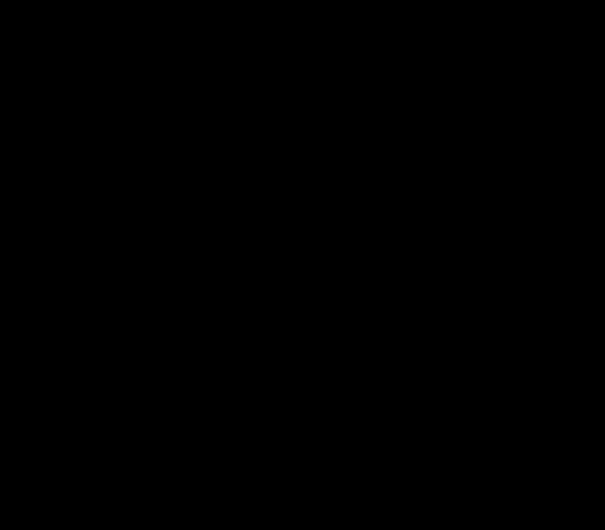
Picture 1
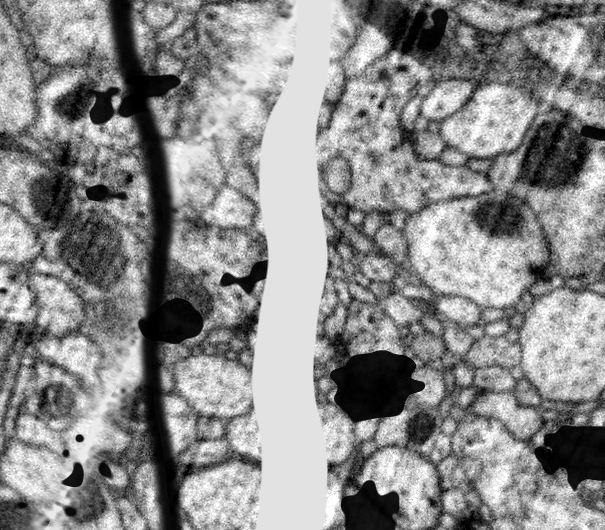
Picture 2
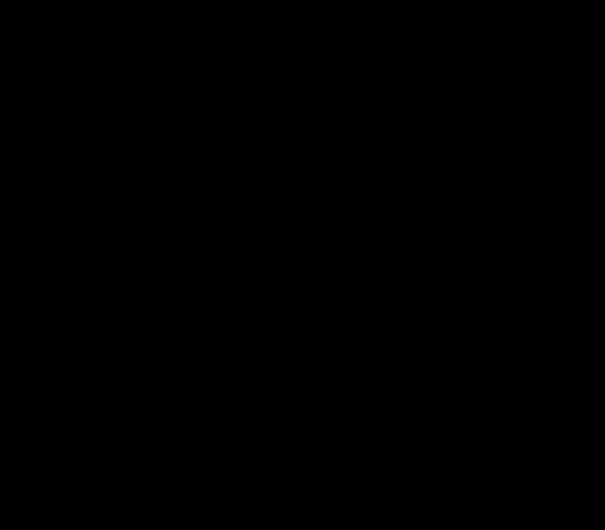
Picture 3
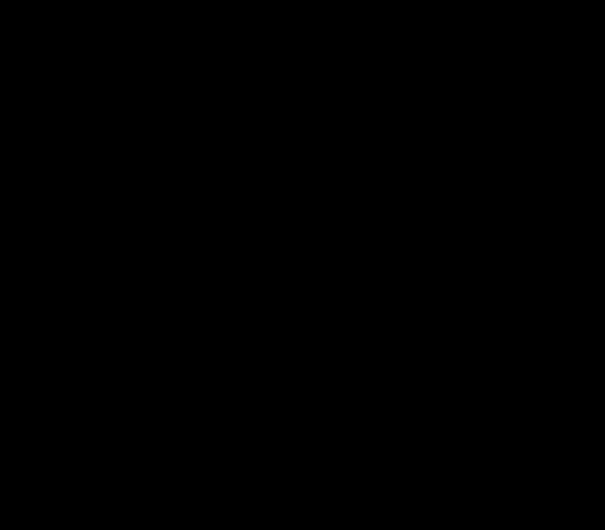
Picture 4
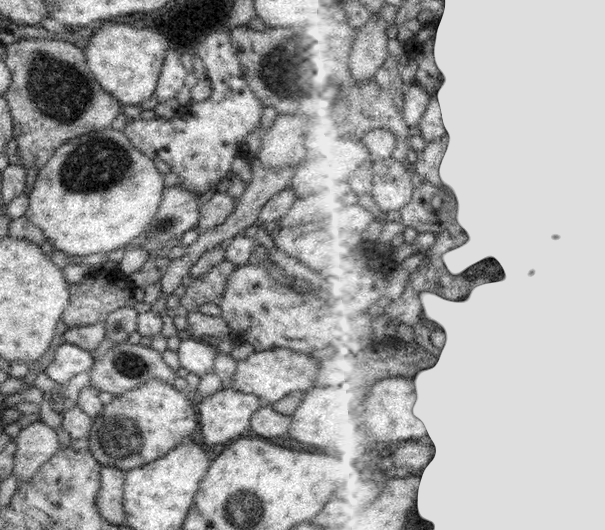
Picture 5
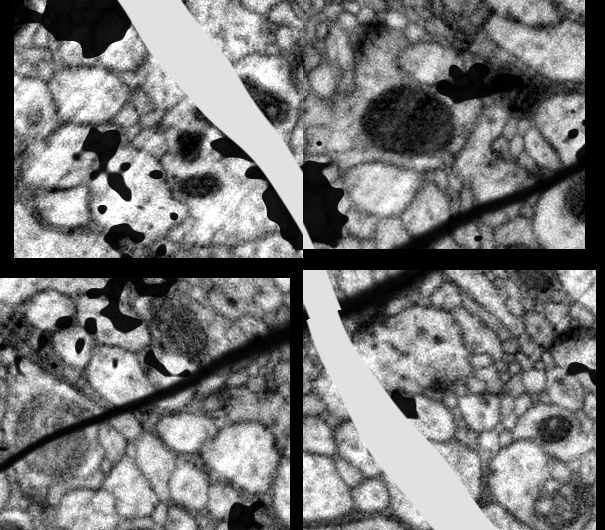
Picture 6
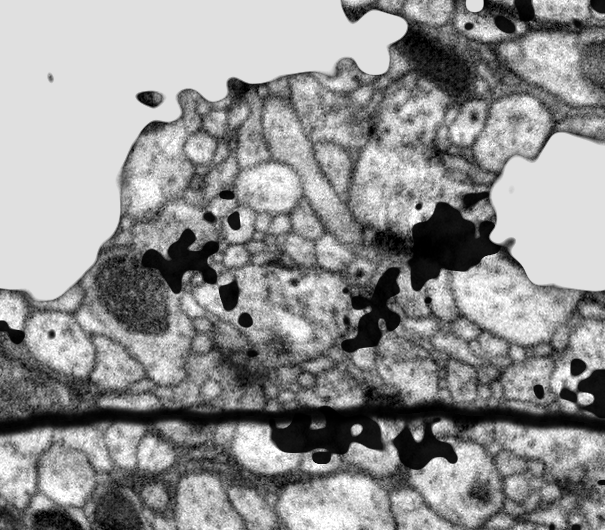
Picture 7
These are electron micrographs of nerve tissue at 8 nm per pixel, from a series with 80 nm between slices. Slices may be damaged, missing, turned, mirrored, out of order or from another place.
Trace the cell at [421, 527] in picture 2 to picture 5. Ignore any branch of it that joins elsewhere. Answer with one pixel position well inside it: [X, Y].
[142, 425]

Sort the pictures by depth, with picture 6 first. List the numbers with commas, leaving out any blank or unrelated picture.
6, 5, 7, 2

